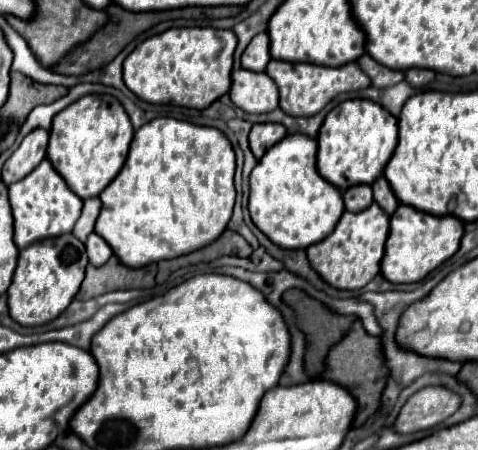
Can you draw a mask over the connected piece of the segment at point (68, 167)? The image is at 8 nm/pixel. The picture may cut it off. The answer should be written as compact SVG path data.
M91 94L69 104L53 118L53 136L49 138L47 158L53 158L53 168L67 186L73 188L81 200L87 200L99 196L119 174L127 160L131 138L133 126L121 102L109 94Z

